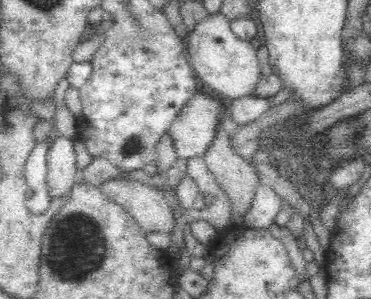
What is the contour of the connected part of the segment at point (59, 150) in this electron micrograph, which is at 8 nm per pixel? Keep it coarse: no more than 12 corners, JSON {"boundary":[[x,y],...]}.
{"boundary":[[58,135],[47,148],[50,198],[81,178],[76,137]]}

